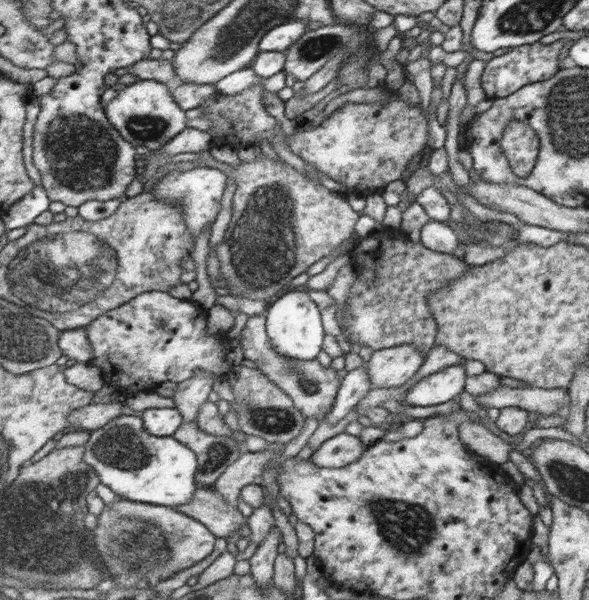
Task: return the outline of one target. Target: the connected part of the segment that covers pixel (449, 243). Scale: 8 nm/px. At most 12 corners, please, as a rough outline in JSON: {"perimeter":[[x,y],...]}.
{"perimeter":[[435,220],[420,228],[427,250],[443,254],[462,244],[459,234]]}

